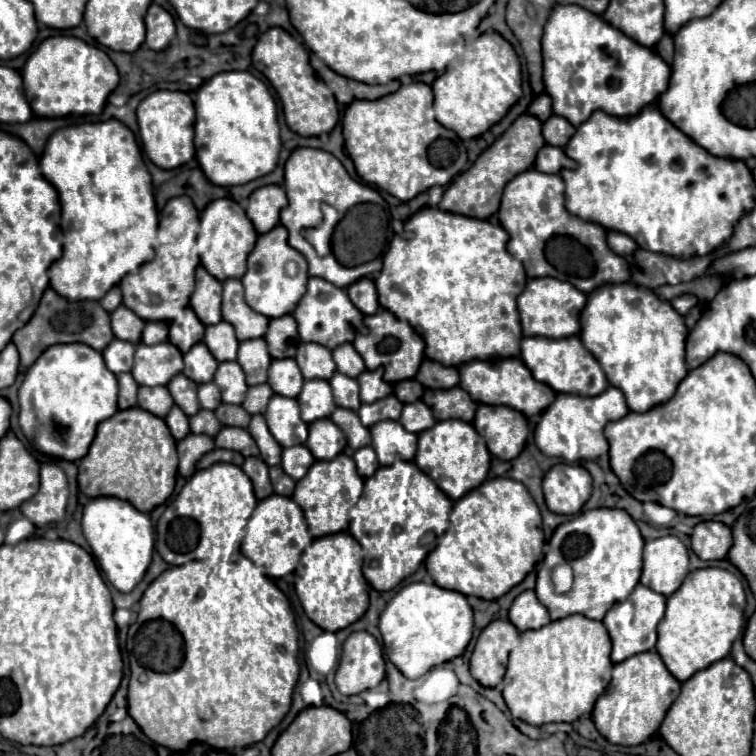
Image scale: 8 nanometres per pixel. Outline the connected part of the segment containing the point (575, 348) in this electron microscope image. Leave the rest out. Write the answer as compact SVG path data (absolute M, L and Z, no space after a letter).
M527 337L521 341L521 359L523 363L527 363L535 379L539 379L541 383L547 383L555 393L595 397L603 393L609 385L597 359L583 347L579 337L565 337L565 339Z

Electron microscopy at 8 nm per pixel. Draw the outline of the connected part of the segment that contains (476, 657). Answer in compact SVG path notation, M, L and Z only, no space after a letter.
M507 619L491 621L479 635L471 655L471 675L483 687L497 687L507 669L507 657L517 643L519 631Z

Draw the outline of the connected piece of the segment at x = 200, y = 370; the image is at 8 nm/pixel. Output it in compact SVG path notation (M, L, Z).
M197 343L195 347L191 347L191 351L183 355L183 361L185 361L183 375L187 375L197 385L213 381L213 375L219 367L215 357L207 351L207 347L203 347L203 343Z

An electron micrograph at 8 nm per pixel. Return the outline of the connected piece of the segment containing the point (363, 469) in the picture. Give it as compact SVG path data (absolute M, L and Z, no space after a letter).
M363 447L359 451L355 451L353 455L355 463L357 463L357 471L361 477L371 477L377 469L379 469L379 461L377 461L377 455L373 451L373 447Z

